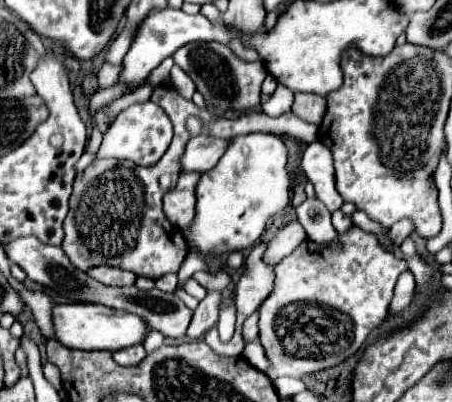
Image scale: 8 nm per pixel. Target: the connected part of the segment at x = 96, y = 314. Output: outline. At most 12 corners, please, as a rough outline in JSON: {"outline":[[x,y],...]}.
{"outline":[[55,304],[53,340],[77,350],[143,342],[145,322],[101,304]]}

